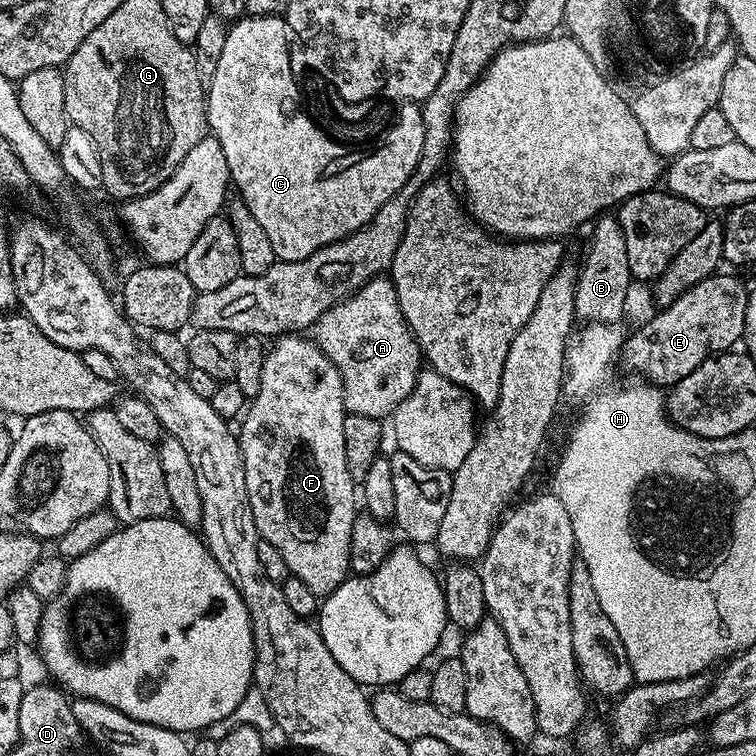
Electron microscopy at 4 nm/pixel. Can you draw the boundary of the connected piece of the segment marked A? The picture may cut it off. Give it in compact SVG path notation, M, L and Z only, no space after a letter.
M387 275L376 276L322 314L312 325L310 336L338 366L344 383L344 406L351 415L391 417L420 377L422 353L402 318L396 288Z

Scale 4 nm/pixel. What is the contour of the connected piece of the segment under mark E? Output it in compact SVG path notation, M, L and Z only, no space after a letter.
M717 274L698 282L698 286L690 286L670 306L659 309L641 328L627 333L622 349L622 364L629 368L629 373L639 374L647 383L657 386L671 386L686 378L702 362L711 356L718 356L721 352L735 349L741 343L746 326L746 302L748 301L748 288L736 276Z

